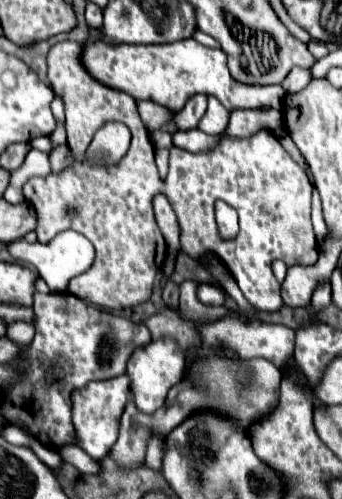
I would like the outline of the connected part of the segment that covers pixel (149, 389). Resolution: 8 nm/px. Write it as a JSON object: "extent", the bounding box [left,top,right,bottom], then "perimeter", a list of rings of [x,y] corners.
{"extent":[126,338,186,414],"perimeter":[[[160,338],[142,348],[136,348],[128,360],[126,376],[130,376],[130,398],[136,402],[138,410],[144,414],[152,414],[162,408],[168,390],[182,378],[184,366],[186,358],[172,338]]]}

